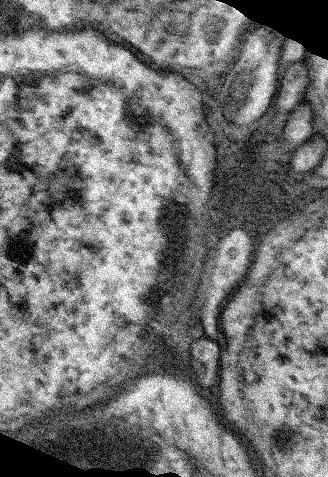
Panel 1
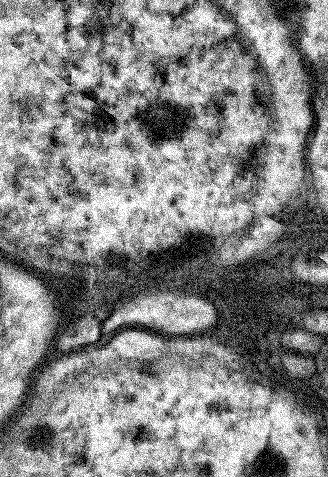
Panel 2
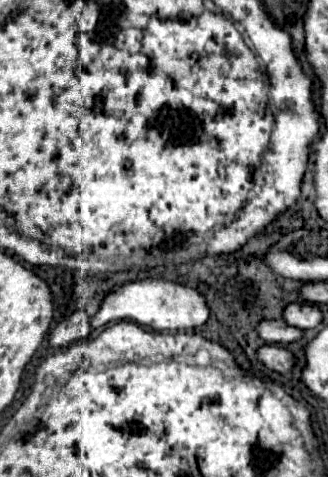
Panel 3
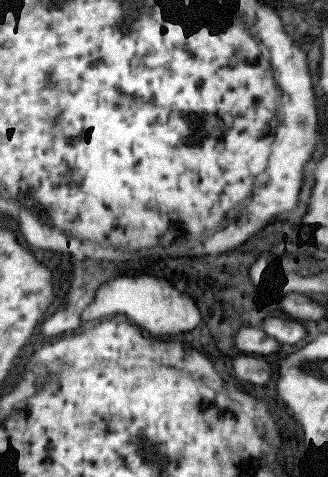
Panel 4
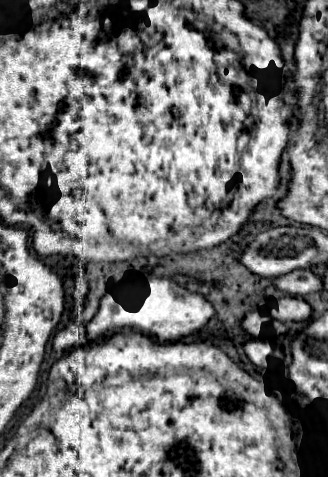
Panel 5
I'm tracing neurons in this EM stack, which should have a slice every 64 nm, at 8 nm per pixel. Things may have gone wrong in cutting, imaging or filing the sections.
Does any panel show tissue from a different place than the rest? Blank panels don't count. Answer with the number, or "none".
none

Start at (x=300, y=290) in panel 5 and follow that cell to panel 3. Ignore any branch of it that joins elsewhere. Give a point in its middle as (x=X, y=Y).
(x=320, y=293)

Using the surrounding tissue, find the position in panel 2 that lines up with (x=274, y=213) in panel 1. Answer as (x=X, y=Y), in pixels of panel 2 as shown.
(x=242, y=335)

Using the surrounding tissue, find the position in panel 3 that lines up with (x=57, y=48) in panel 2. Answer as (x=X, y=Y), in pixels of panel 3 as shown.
(x=67, y=54)

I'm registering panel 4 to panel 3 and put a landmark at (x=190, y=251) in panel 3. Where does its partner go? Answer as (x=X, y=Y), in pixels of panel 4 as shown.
(x=188, y=254)

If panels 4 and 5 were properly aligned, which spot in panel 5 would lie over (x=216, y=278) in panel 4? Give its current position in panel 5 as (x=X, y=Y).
(x=224, y=272)

